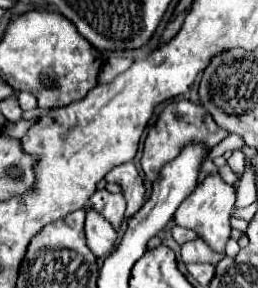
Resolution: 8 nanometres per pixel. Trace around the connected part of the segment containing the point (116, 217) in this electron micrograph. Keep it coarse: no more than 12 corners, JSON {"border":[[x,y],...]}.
{"border":[[96,190],[90,204],[118,230],[126,202],[122,194]]}

